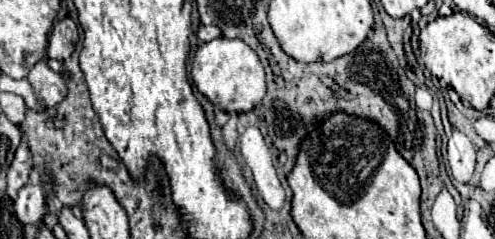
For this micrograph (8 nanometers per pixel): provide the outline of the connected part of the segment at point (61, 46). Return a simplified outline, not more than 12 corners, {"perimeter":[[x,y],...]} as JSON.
{"perimeter":[[69,17],[53,23],[47,57],[69,59],[79,39]]}

